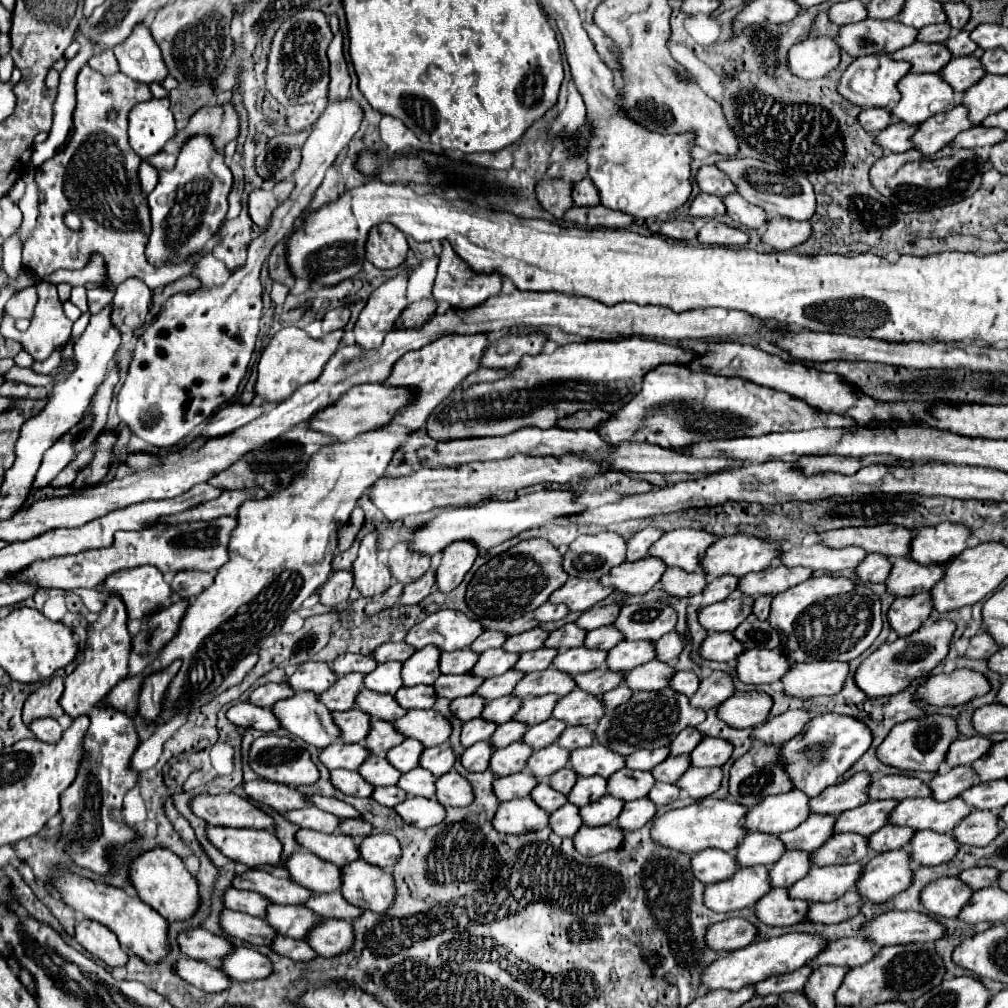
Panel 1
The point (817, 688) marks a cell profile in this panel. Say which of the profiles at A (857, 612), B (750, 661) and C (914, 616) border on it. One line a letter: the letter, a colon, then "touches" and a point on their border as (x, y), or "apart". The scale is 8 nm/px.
A: touches (819, 660)
B: touches (785, 671)
C: apart

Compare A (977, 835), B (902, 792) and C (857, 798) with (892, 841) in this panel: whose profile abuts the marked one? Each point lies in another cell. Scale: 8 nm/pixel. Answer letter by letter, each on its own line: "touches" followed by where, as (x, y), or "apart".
A: apart
B: apart
C: apart

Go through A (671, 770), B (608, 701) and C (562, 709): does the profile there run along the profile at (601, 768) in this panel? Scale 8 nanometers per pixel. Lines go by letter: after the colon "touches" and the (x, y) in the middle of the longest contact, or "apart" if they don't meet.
A: apart
B: apart
C: apart

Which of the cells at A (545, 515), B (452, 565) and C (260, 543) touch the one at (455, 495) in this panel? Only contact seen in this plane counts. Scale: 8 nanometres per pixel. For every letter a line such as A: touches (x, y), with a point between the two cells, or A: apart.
A: touches (473, 505)
B: apart
C: touches (374, 482)

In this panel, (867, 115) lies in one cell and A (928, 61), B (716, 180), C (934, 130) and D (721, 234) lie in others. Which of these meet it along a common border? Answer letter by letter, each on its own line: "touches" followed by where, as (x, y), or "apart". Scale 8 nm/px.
A: apart
B: apart
C: apart
D: apart

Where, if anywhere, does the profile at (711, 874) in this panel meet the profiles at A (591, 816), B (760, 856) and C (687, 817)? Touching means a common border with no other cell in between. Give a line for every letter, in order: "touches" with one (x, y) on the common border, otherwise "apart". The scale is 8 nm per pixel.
A: apart
B: touches (735, 860)
C: touches (713, 848)

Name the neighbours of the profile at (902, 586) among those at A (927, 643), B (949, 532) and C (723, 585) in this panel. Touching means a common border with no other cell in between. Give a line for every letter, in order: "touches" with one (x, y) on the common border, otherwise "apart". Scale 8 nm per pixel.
A: apart
B: touches (922, 564)
C: apart

